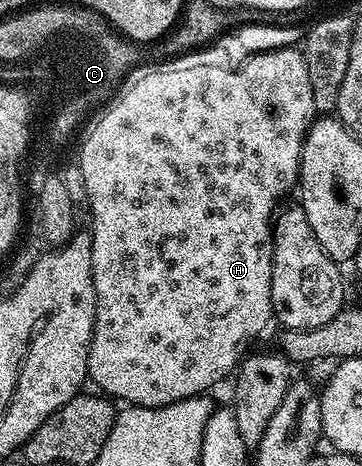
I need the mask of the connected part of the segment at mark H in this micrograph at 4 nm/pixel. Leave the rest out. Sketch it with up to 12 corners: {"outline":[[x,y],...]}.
{"outline":[[304,53],[137,68],[81,142],[89,378],[169,406],[274,321]]}

